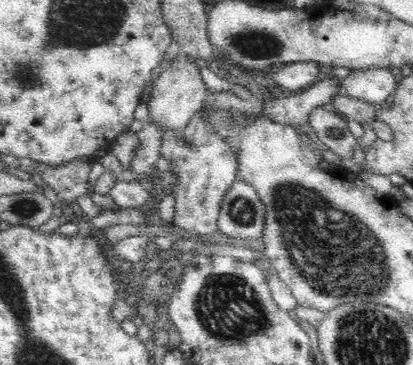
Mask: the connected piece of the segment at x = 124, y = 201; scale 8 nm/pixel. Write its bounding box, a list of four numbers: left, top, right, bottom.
[108,180,156,211]

